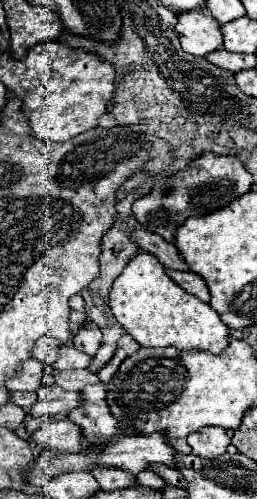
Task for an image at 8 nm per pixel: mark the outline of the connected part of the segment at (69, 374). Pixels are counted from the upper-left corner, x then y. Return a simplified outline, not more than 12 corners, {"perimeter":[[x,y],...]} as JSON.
{"perimeter":[[51,371],[45,383],[67,391],[81,391],[87,385],[101,383],[97,373]]}

